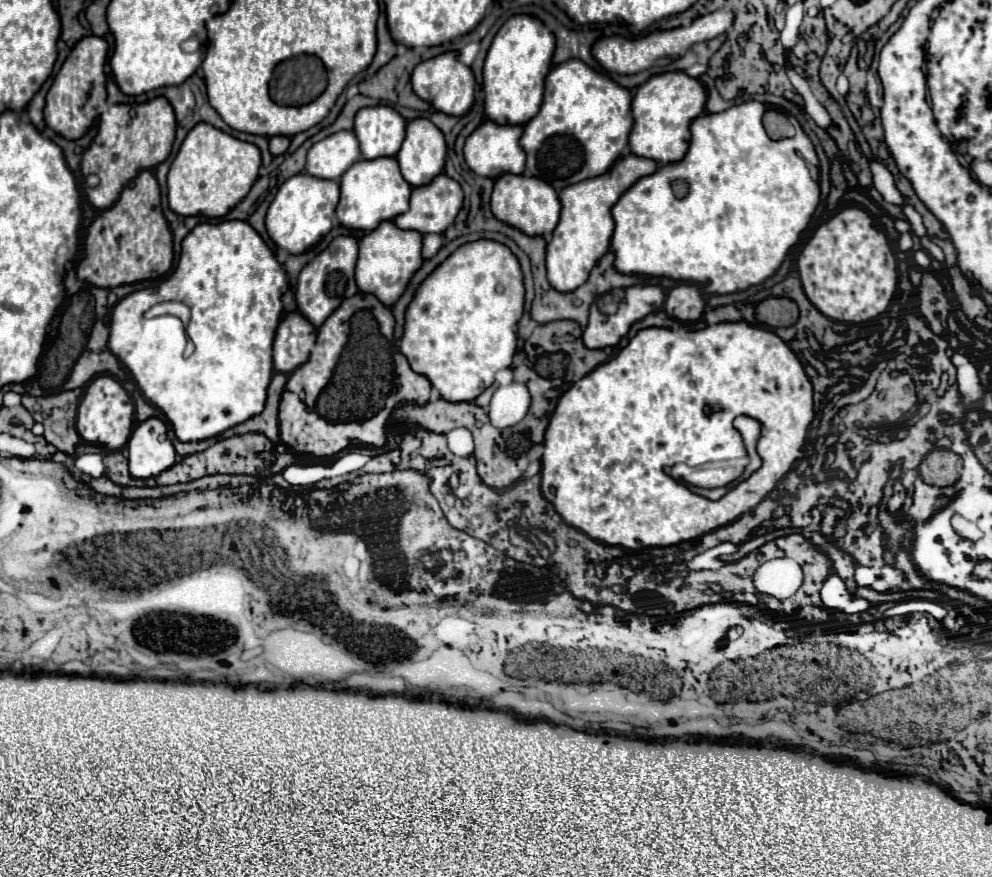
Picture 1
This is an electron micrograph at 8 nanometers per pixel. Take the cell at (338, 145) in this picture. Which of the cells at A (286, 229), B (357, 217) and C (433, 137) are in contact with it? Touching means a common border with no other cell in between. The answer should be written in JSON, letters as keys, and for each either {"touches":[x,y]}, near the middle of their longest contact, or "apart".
{"A":{"touches":[320,177]},"B":{"touches":[348,168]},"C":"apart"}

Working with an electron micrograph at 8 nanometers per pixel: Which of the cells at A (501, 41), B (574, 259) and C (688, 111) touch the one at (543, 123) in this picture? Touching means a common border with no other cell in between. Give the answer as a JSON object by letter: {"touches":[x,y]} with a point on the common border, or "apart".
{"A":{"touches":[542,97]},"B":{"touches":[593,176]},"C":{"touches":[632,118]}}

